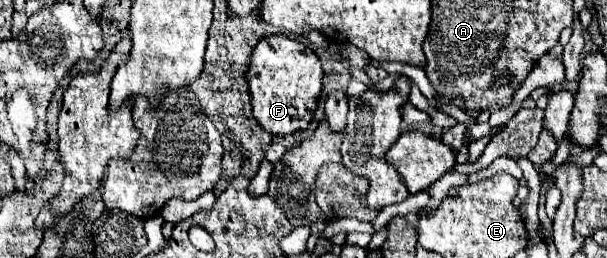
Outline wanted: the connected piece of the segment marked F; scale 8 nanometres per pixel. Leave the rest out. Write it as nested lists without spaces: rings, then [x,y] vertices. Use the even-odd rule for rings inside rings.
[[[284,35],[264,37],[252,53],[252,65],[246,77],[252,93],[252,111],[262,129],[272,135],[288,135],[306,129],[322,93],[322,77],[320,59],[310,47]]]

